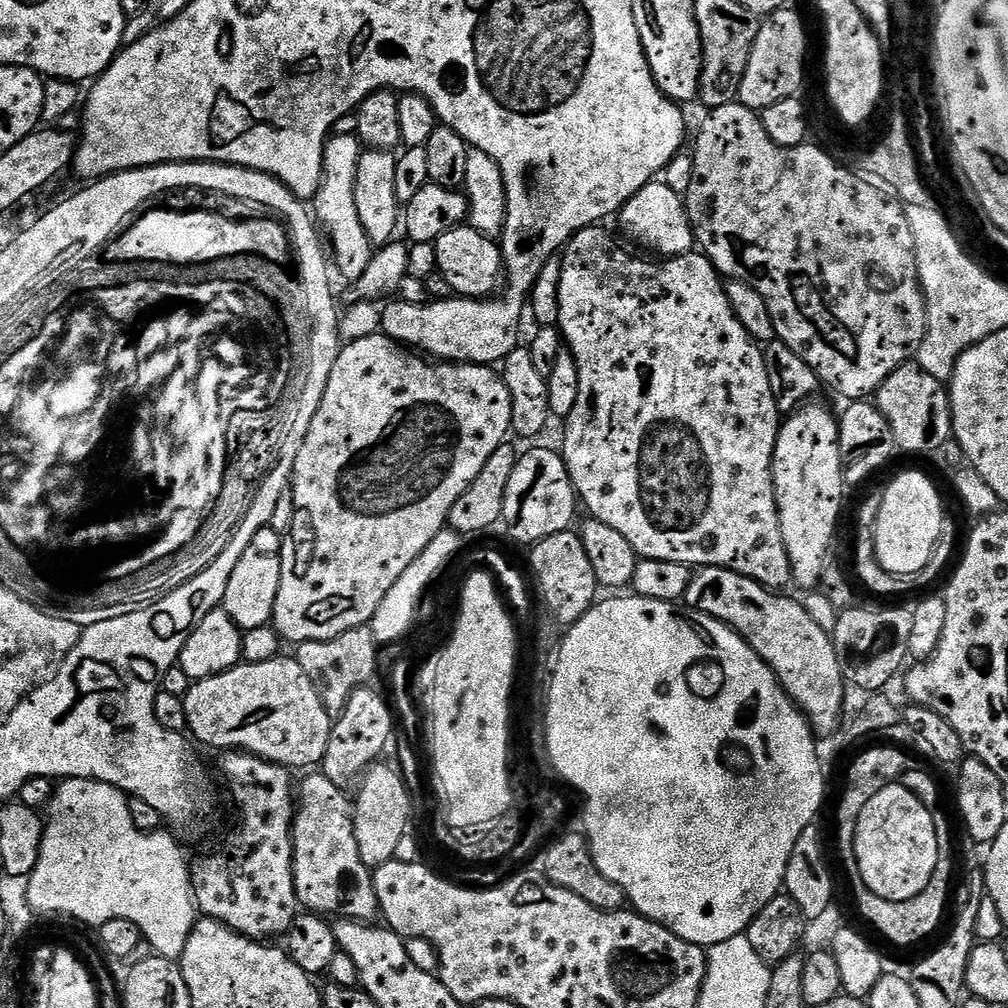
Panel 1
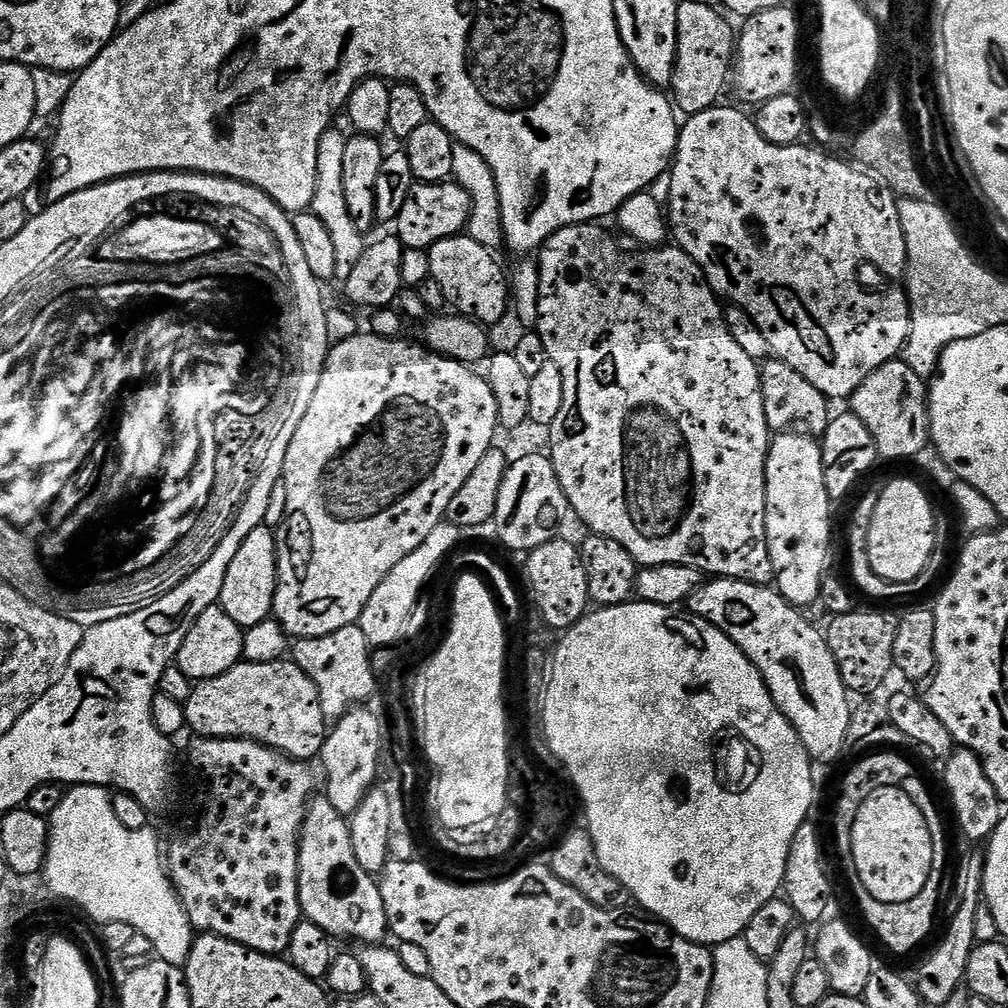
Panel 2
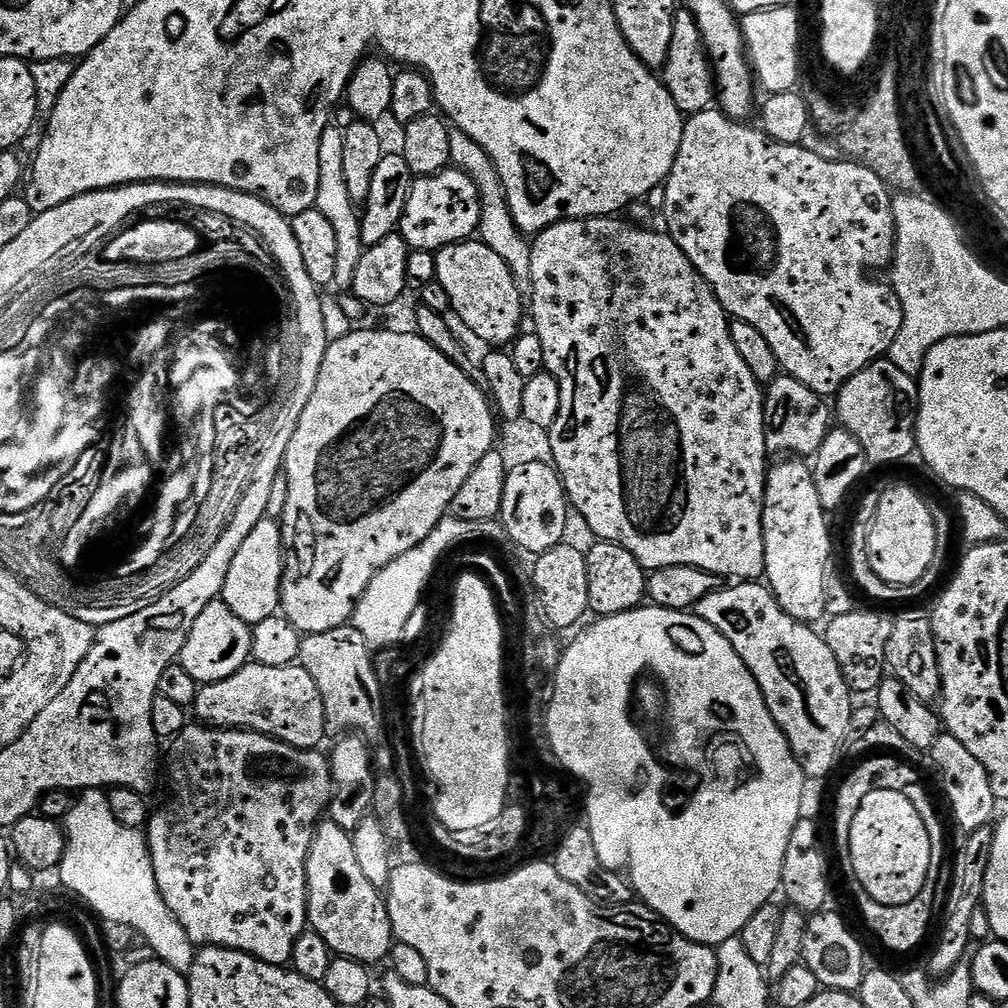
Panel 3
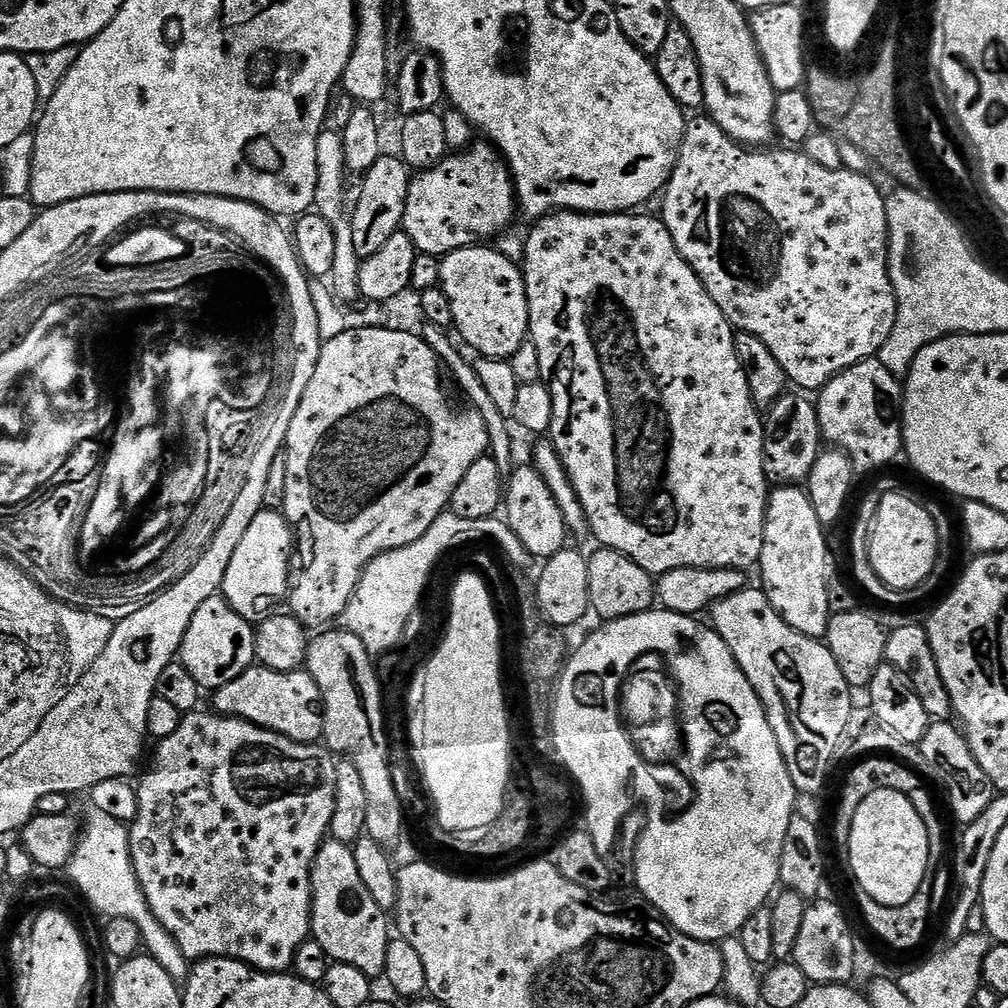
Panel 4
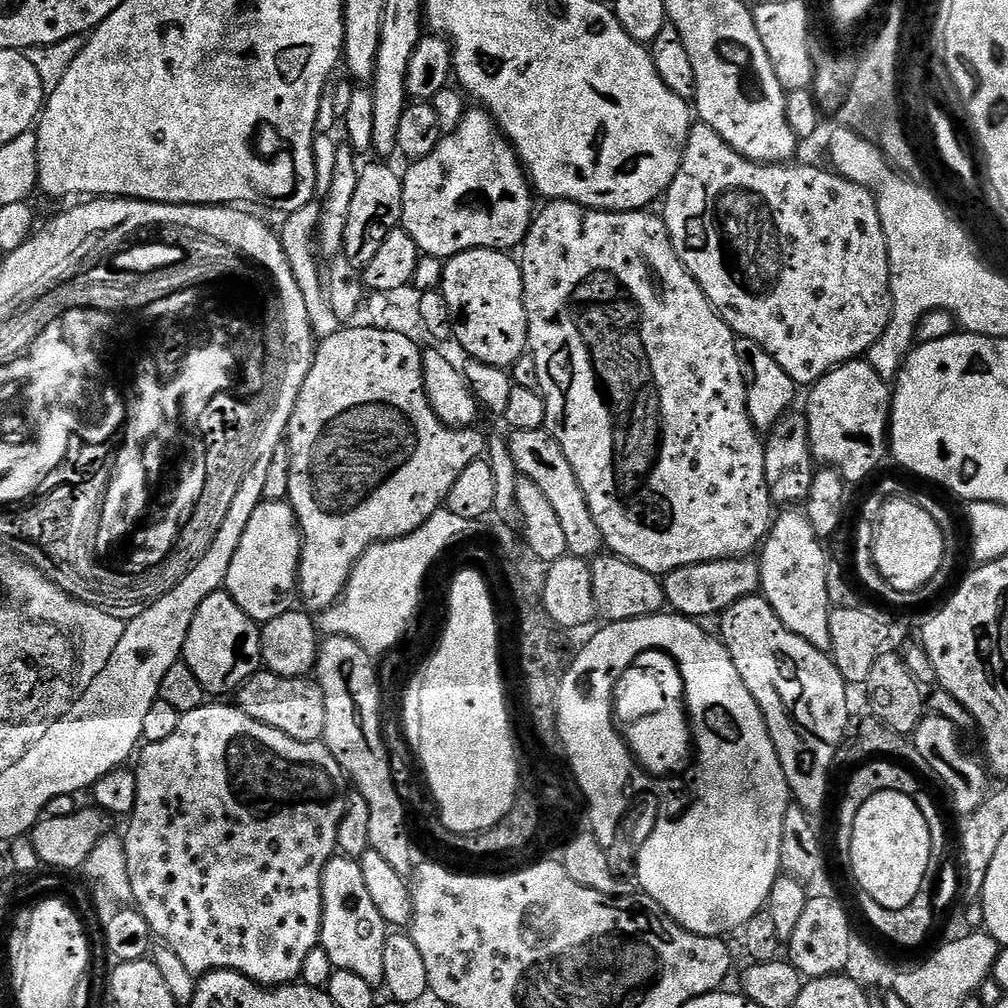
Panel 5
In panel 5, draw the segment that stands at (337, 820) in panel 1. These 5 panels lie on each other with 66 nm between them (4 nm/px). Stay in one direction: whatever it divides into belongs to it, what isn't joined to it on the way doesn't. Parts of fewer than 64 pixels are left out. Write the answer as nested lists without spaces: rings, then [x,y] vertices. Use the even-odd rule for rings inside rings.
[[[339,854],[332,857],[322,874],[322,926],[319,947],[330,954],[333,969],[351,970],[370,986],[384,988],[386,942],[390,935],[390,925],[378,914],[366,890],[366,878],[362,878],[359,859]]]

